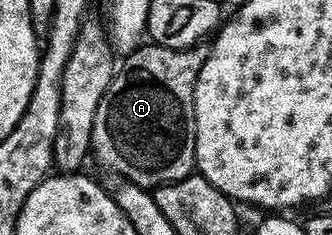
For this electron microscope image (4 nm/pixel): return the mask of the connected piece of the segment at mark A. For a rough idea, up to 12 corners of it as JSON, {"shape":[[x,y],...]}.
{"shape":[[142,44],[96,108],[92,158],[157,188],[195,173],[208,50]]}

